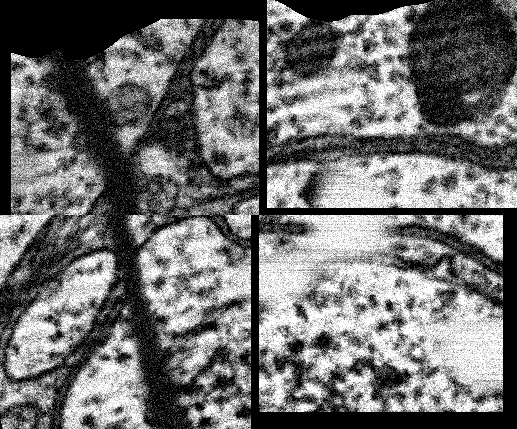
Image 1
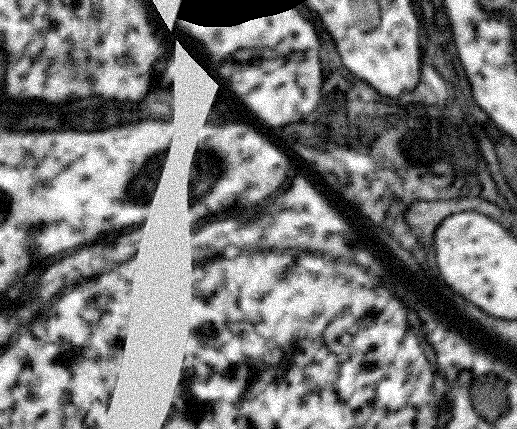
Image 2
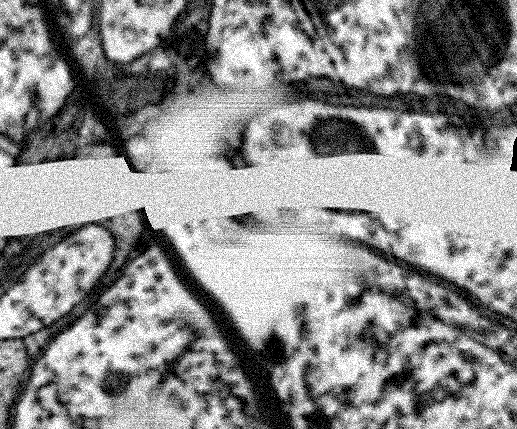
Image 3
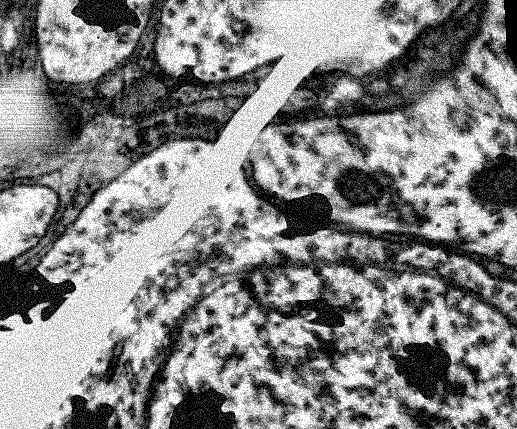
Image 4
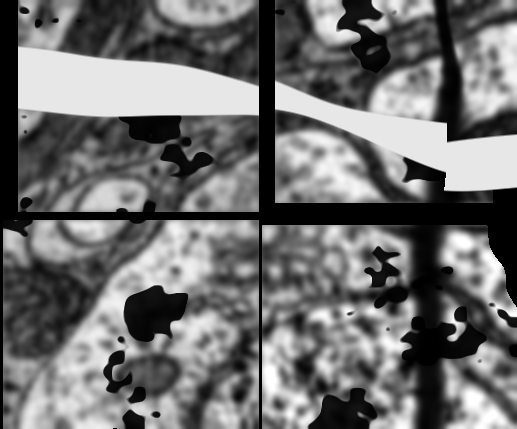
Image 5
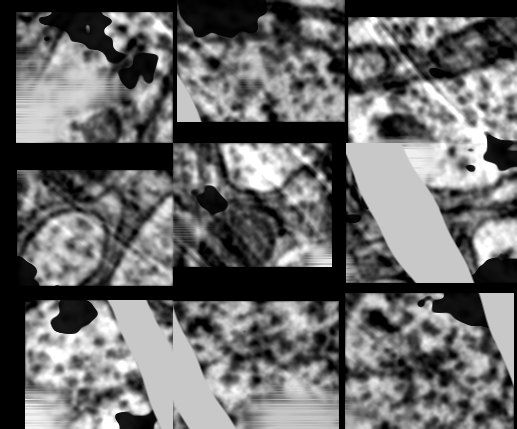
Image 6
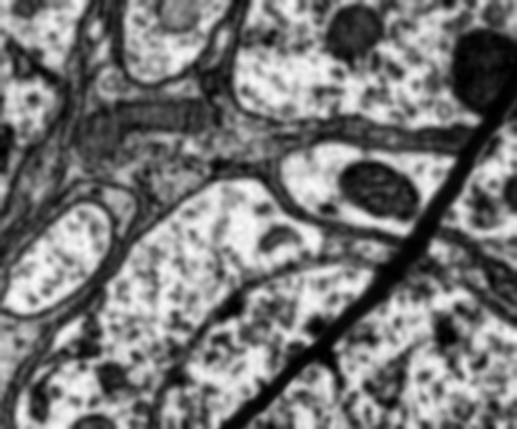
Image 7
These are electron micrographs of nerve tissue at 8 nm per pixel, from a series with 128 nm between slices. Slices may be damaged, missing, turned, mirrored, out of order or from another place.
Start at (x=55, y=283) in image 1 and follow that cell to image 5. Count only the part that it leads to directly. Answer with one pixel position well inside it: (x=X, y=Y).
(x=113, y=204)

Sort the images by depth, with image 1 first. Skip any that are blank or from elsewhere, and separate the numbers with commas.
1, 3, 7, 2, 6, 4, 5

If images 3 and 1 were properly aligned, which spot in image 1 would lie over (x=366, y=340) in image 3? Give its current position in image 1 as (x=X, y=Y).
(x=376, y=308)

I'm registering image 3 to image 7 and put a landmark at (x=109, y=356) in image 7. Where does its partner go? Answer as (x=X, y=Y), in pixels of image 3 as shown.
(x=110, y=361)

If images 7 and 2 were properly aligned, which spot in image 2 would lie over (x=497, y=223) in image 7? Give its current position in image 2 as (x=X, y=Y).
(x=9, y=243)

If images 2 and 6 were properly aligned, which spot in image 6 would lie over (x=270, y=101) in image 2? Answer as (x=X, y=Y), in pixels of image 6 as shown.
(x=447, y=165)

